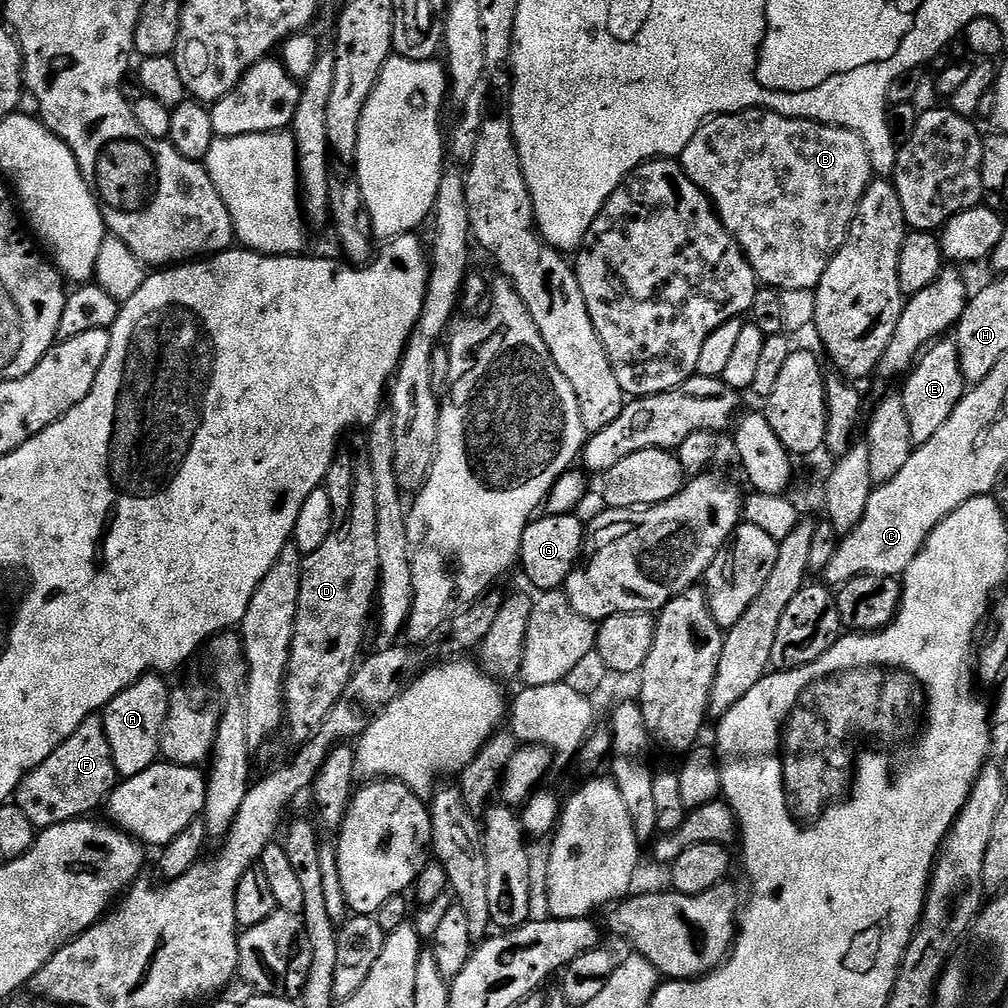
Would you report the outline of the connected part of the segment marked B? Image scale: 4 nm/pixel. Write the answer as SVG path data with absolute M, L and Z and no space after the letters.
M767 108L707 120L678 163L712 199L720 220L756 271L757 281L780 292L819 286L822 274L848 240L860 203L874 179L872 153L854 130L790 118Z

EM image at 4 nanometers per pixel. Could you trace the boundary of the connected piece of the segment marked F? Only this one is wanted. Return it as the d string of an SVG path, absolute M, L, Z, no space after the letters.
M103 715L86 718L46 762L30 770L16 787L14 802L34 822L38 830L65 824L71 820L88 818L96 807L103 805L118 783L114 754L110 748Z

